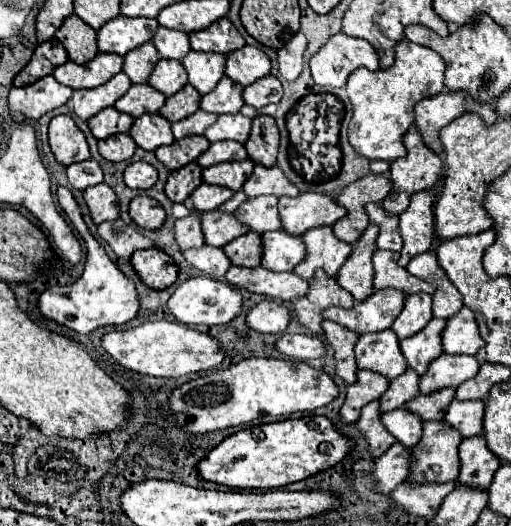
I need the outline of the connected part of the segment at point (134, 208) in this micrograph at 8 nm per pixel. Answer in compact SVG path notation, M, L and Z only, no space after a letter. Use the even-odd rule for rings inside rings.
M137 196L129 206L129 216L139 228L159 230L165 222L165 210L149 196Z

